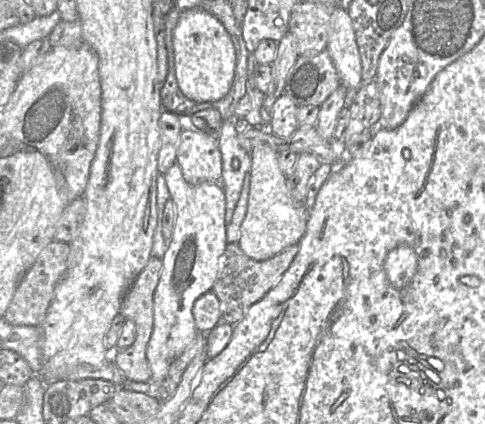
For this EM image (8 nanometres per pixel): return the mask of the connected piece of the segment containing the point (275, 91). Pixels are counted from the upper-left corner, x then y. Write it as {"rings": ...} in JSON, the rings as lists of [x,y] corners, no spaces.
{"rings":[[[287,32],[284,37],[278,42],[278,49],[276,53],[276,58],[271,64],[272,67],[272,80],[270,82],[270,86],[268,91],[265,93],[265,99],[263,101],[263,105],[261,107],[261,119],[263,123],[263,127],[254,127],[254,128],[269,128],[271,119],[272,119],[272,108],[276,100],[283,95],[284,85],[286,81],[286,77],[294,65],[296,59],[299,56],[299,48],[298,43],[295,36],[291,32]]]}

